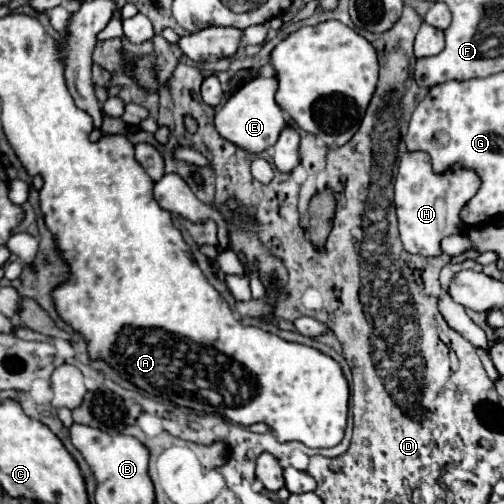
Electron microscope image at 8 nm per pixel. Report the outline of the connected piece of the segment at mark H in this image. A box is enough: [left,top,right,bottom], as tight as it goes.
[394,152,480,256]

